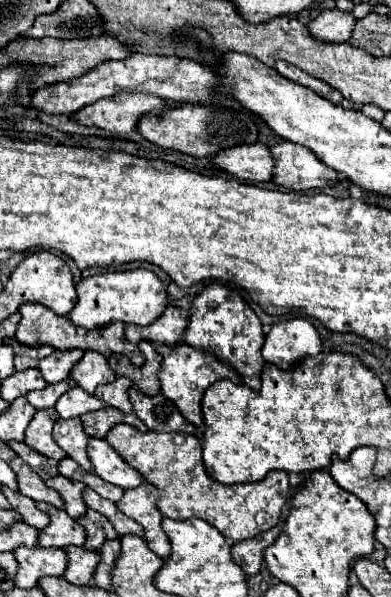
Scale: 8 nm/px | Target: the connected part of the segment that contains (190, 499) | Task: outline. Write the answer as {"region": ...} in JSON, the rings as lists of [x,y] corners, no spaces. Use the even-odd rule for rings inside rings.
{"region":[[[118,424],[114,426],[106,442],[120,454],[124,462],[136,468],[146,482],[158,488],[158,510],[166,518],[186,520],[200,518],[218,528],[222,536],[232,538],[234,542],[254,538],[273,528],[280,522],[282,510],[290,500],[290,482],[288,474],[282,470],[270,472],[260,482],[250,484],[232,484],[224,486],[212,480],[202,464],[202,446],[200,440],[192,434],[178,432],[146,432],[142,434],[134,426]]]}

